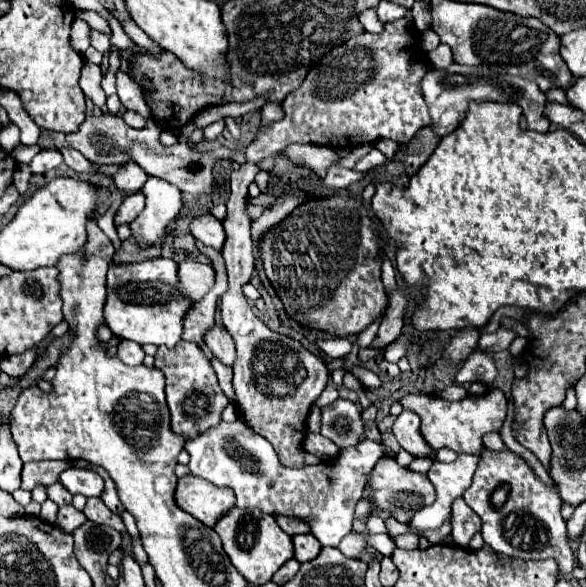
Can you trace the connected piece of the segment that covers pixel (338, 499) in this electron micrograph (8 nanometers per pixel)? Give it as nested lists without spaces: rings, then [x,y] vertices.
[[[220,422],[206,434],[186,444],[190,454],[190,474],[210,480],[216,486],[228,486],[236,494],[238,508],[258,508],[266,514],[286,514],[304,520],[310,532],[322,546],[338,546],[352,530],[354,506],[362,498],[370,468],[388,454],[384,444],[362,440],[352,448],[340,450],[332,460],[318,466],[304,466],[300,470],[280,464],[274,448],[262,436],[254,434],[244,422]]]

